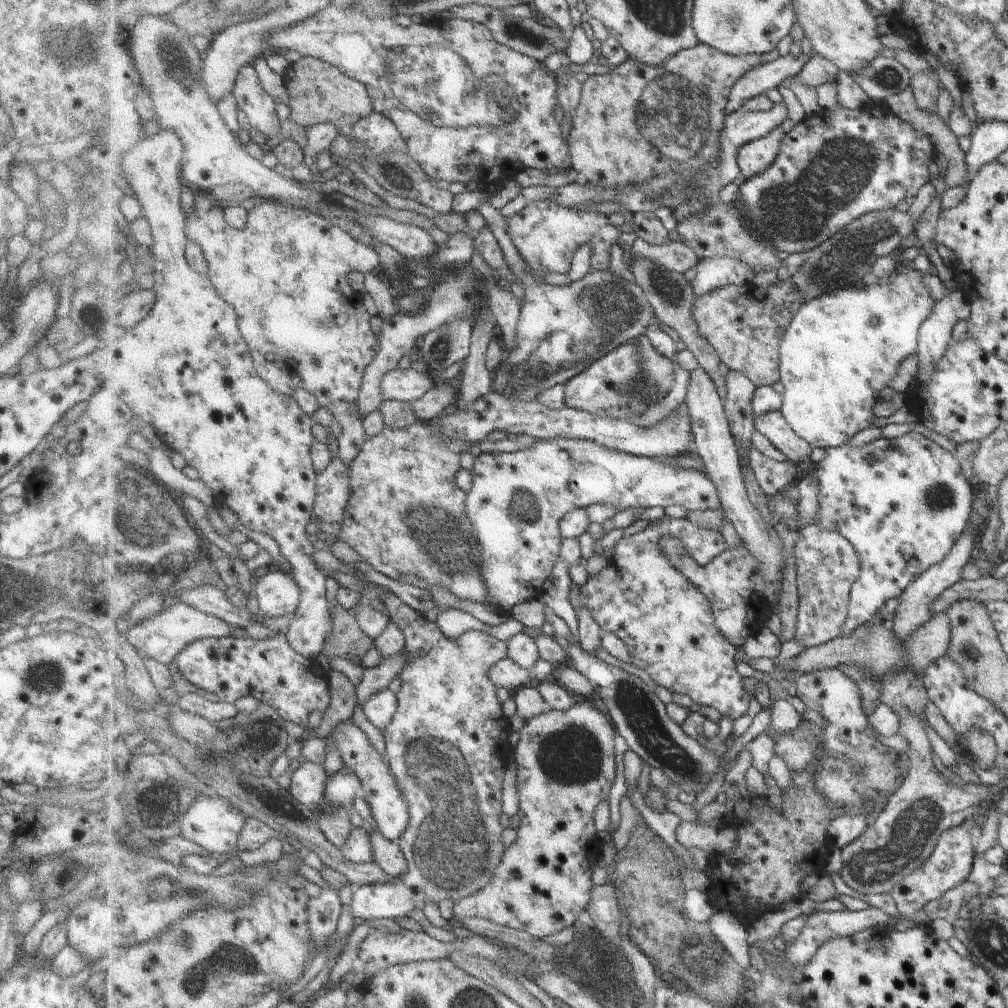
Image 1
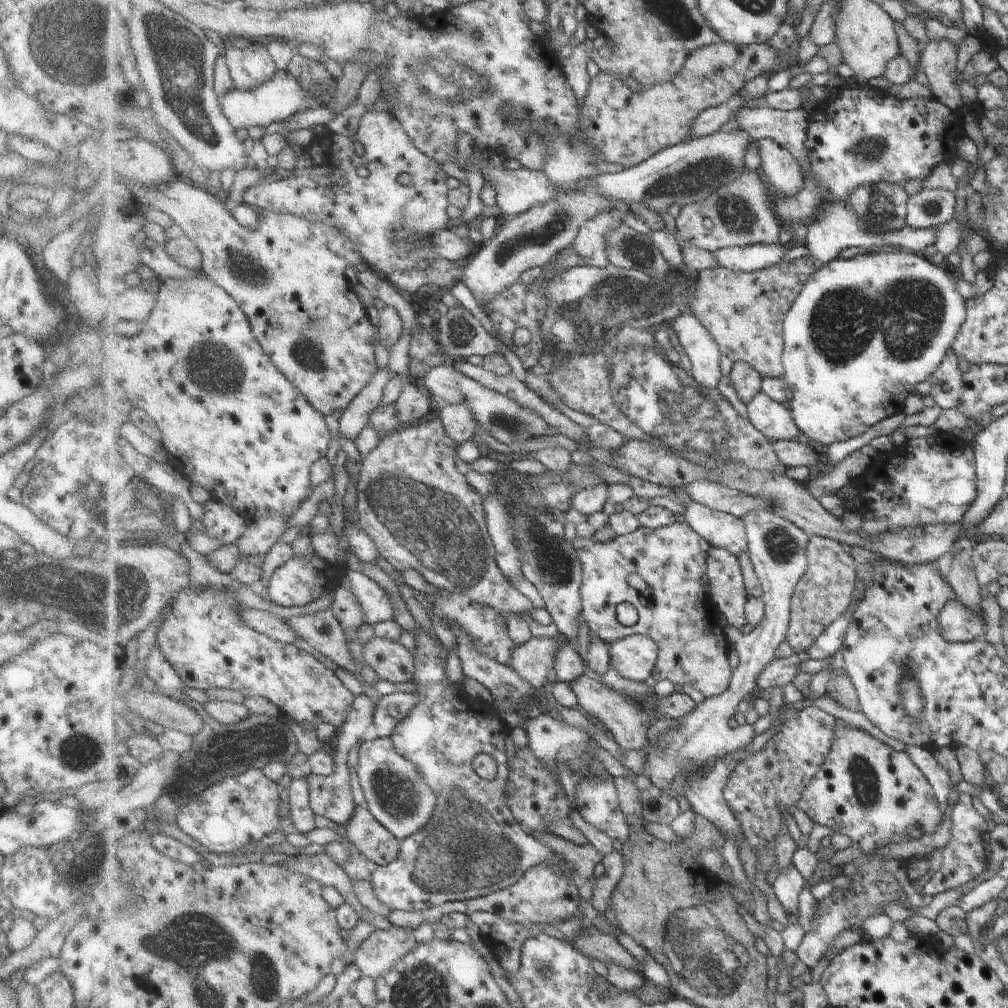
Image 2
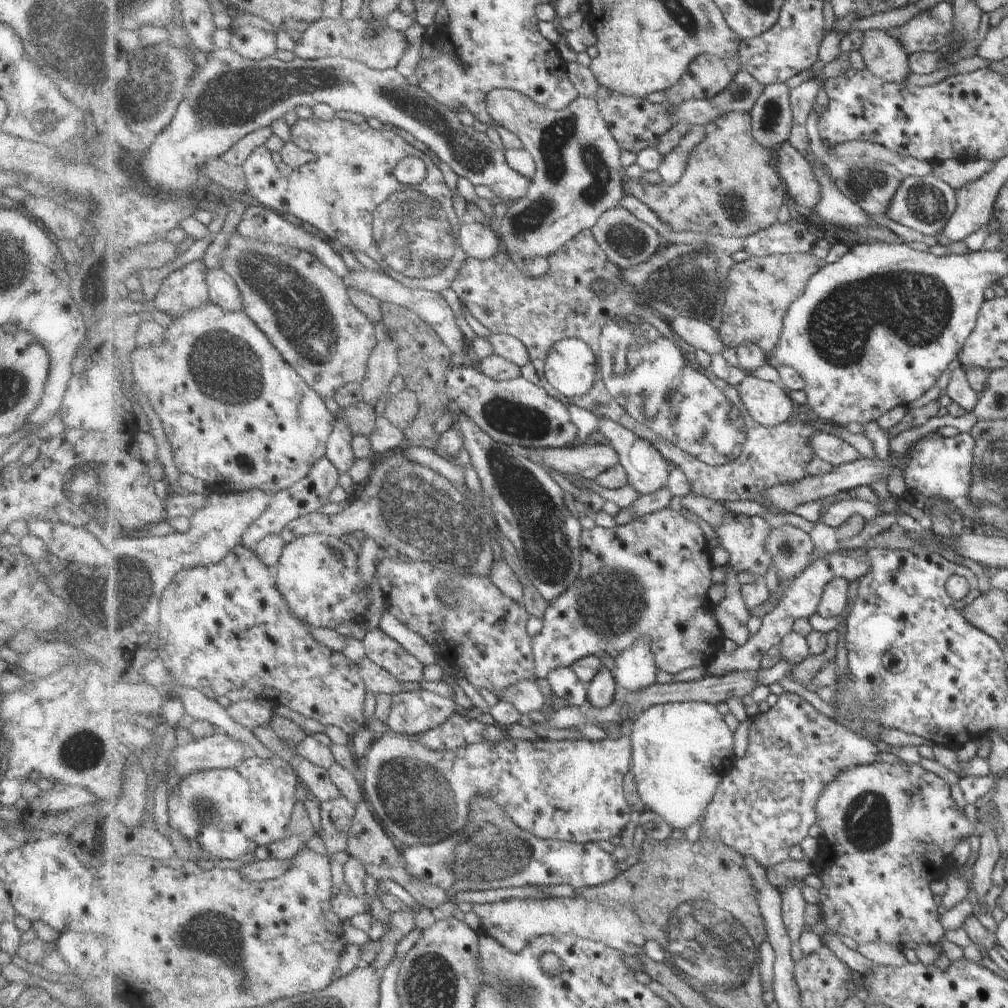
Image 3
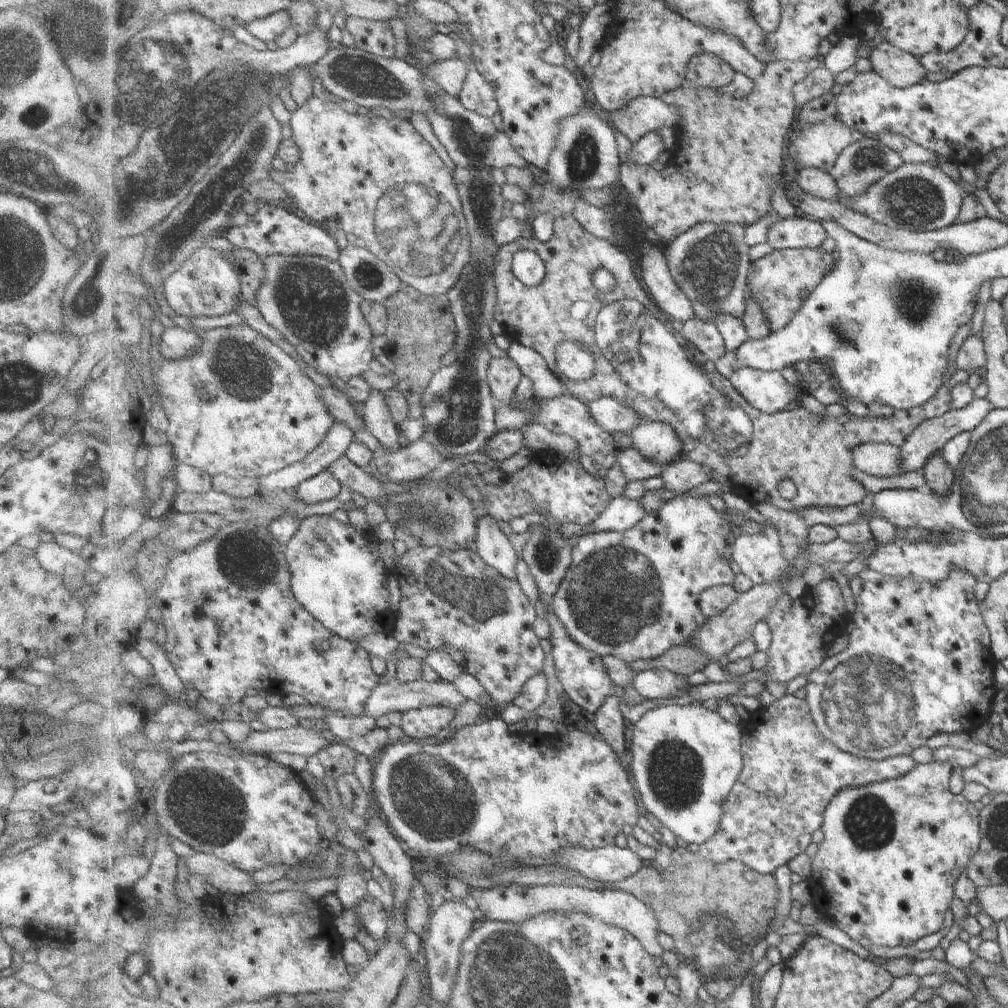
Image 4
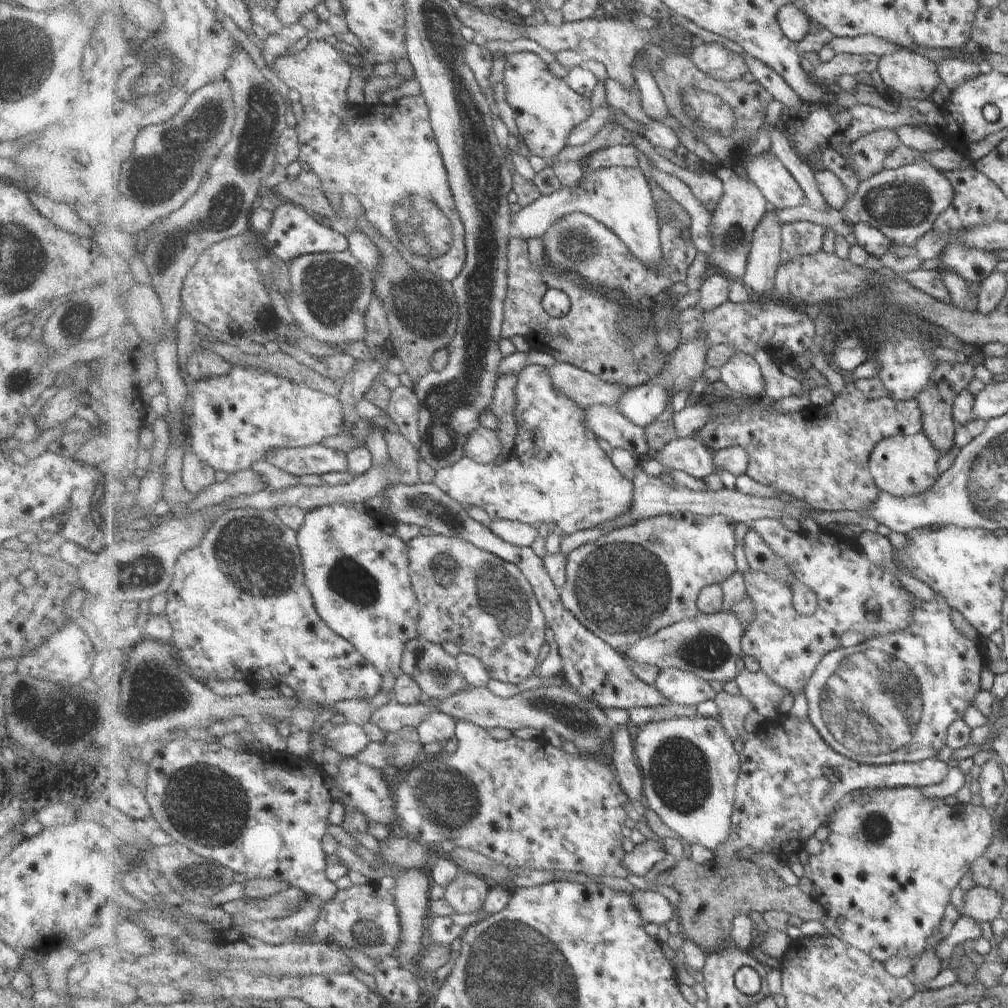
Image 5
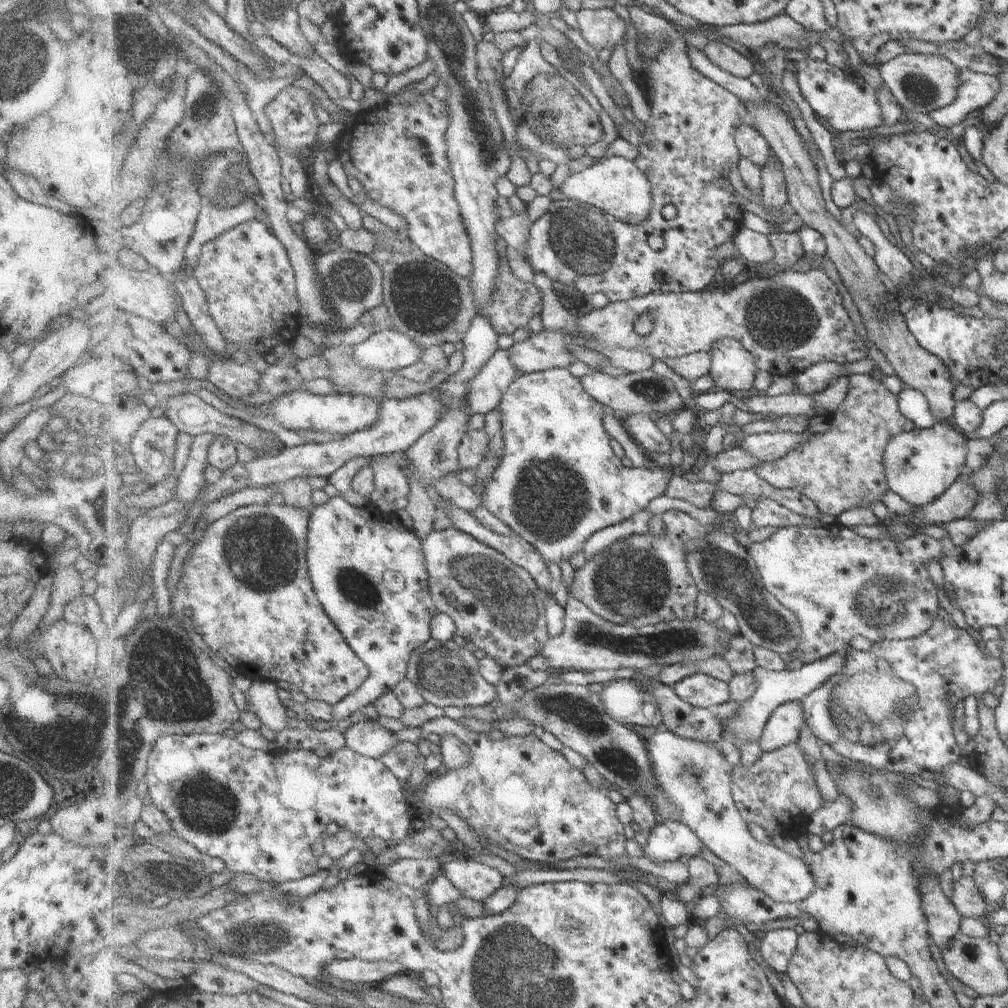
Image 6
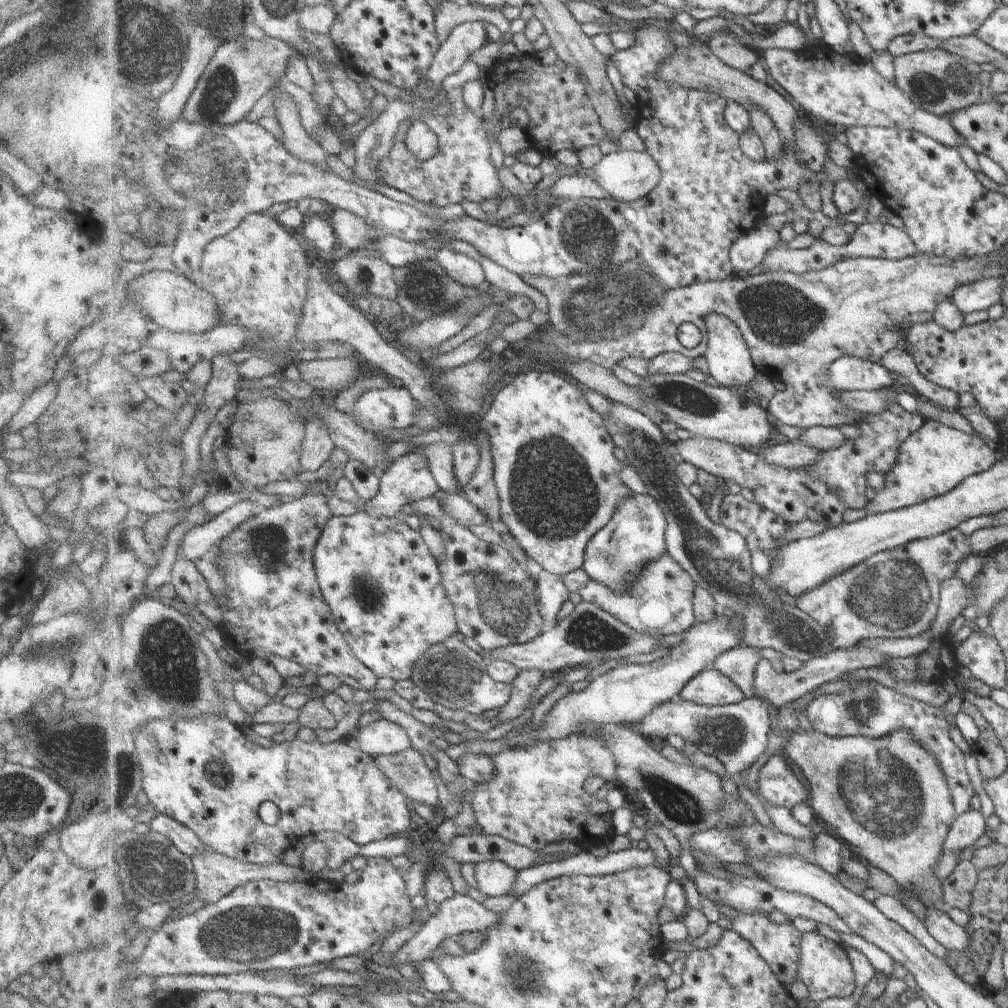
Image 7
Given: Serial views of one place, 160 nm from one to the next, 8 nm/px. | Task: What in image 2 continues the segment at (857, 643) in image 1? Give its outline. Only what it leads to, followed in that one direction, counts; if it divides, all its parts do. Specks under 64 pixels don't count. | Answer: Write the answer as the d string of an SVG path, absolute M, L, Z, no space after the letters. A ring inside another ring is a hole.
M951 600L944 604L938 623L944 639L949 642L969 642L981 638L986 631L985 618L962 604ZM807 651L793 653L786 659L773 659L764 669L760 672L756 686L759 689L773 689L779 686L788 691L790 682L795 680L799 664L805 660L811 659Z

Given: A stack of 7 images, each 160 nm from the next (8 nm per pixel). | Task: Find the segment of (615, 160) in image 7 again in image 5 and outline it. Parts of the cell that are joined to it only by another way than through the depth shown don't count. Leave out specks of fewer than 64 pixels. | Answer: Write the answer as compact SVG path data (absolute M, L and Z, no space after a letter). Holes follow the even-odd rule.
M609 167L584 173L584 180L574 187L562 186L553 194L541 195L533 204L522 207L513 216L513 224L517 236L525 240L537 239L545 236L554 220L575 211L591 215L613 229L645 266L657 268L664 263L660 220L657 219L653 194L641 169Z

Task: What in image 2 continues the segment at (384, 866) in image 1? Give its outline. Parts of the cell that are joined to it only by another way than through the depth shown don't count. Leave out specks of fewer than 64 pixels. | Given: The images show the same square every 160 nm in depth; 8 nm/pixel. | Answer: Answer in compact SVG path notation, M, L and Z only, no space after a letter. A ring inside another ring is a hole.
M358 807L345 829L345 838L356 847L362 858L372 861L379 867L399 858L399 839L391 834L368 808Z

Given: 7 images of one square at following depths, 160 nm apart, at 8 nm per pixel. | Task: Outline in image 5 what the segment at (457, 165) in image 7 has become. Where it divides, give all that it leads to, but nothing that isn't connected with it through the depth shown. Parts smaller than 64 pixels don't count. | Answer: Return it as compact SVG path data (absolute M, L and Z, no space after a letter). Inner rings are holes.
M314 39L301 46L301 50L294 53L281 54L274 61L266 64L267 69L275 72L275 75L287 85L288 89L293 89L300 94L300 103L303 106L303 118L296 124L297 134L299 134L299 142L301 144L301 156L299 161L309 164L313 174L319 178L318 189L323 192L323 196L327 192L335 191L340 196L347 192L357 195L365 214L368 216L370 223L375 225L387 238L388 242L400 249L402 255L411 263L411 268L419 273L431 274L432 277L445 281L453 282L464 270L468 252L466 251L465 227L454 199L451 185L448 181L448 169L444 163L444 156L440 151L440 144L436 139L436 132L432 125L432 115L425 97L420 95L408 95L401 97L390 105L377 102L372 105L353 105L347 104L347 89L352 79L353 63L351 59L347 59L333 47L332 39Z

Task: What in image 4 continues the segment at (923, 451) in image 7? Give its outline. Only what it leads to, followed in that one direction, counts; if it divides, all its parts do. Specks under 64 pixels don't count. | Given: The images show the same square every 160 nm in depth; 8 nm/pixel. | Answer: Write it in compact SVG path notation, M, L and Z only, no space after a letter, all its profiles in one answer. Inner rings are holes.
M889 443L862 444L853 451L858 470L871 476L887 478L900 474L900 448Z

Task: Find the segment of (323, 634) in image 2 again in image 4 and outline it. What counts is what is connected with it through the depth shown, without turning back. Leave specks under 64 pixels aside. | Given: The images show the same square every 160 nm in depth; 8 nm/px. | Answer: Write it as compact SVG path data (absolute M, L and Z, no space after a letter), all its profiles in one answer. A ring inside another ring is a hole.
M396 675L390 682L386 684L379 683L376 686L376 689L372 692L373 696L371 696L373 700L369 700L367 710L365 710L367 716L373 716L373 718L378 719L380 716L387 714L387 712L397 711L404 713L411 709L423 707L449 707L451 710L459 712L461 706L465 702L469 702L469 699L457 690L457 686L453 682L439 681L438 683L432 683L421 678L413 682L406 682L405 684L398 678L399 676Z

